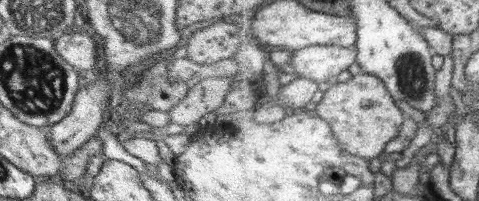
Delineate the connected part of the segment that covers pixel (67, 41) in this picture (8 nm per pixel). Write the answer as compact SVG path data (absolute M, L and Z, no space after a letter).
M77 30L54 38L54 52L77 71L92 70L96 62L96 45L89 34L89 30L86 33Z

